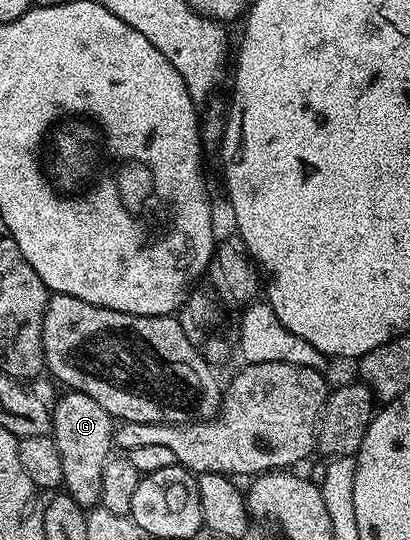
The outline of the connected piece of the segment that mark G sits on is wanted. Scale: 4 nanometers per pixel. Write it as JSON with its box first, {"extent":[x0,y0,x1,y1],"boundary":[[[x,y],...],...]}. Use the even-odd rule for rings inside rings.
{"extent":[50,391,117,507],"boundary":[[[74,391],[64,394],[51,409],[50,432],[50,436],[55,439],[61,485],[77,504],[95,507],[99,505],[101,495],[101,475],[105,471],[105,463],[113,453],[113,438],[117,425],[109,411],[105,411],[105,407],[97,403],[97,399],[89,399],[89,395]]]}

